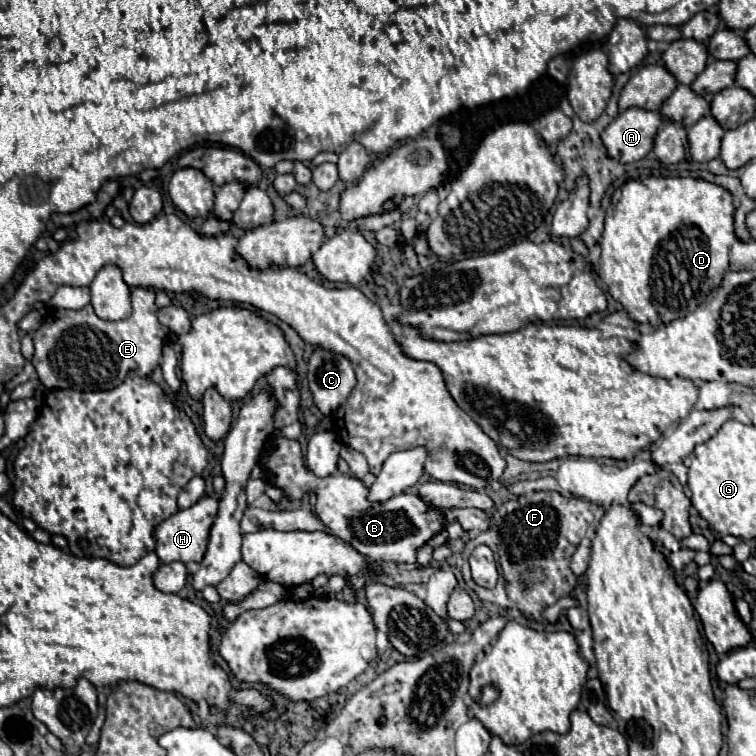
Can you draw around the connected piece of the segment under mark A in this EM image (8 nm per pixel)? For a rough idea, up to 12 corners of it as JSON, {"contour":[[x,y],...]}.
{"contour":[[628,108],[600,138],[612,158],[636,162],[654,148],[658,110]]}

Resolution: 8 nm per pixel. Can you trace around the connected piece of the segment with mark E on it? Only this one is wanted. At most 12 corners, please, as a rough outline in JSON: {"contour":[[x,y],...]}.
{"contour":[[154,290],[132,314],[54,310],[32,336],[46,388],[98,392],[160,364]]}

